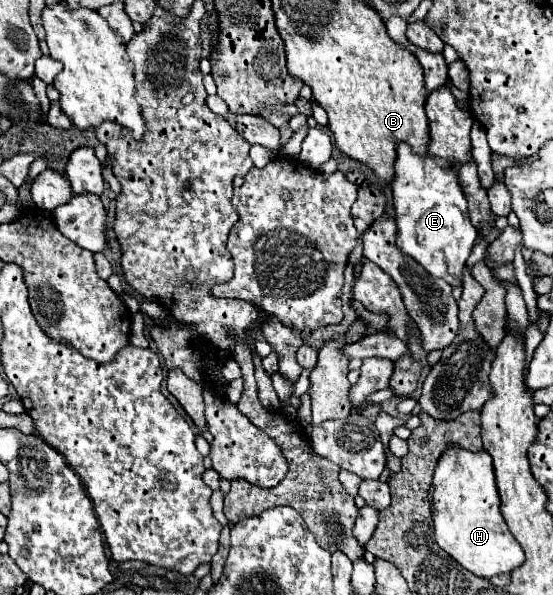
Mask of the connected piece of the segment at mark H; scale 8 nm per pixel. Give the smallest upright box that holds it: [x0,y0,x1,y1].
[430,444,524,578]

